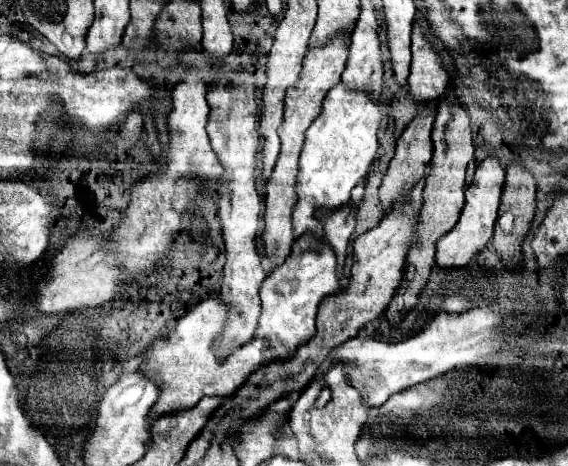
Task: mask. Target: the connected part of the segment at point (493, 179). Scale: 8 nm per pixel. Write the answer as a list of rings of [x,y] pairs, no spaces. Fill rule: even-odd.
[[[492,153],[488,155],[476,169],[474,179],[470,187],[466,189],[466,205],[460,215],[460,227],[456,225],[454,231],[444,235],[438,245],[436,245],[436,263],[440,267],[462,267],[472,261],[472,257],[486,247],[494,233],[494,223],[498,219],[498,207],[500,207],[500,195],[502,195],[502,185],[504,185],[504,165],[500,155]]]

